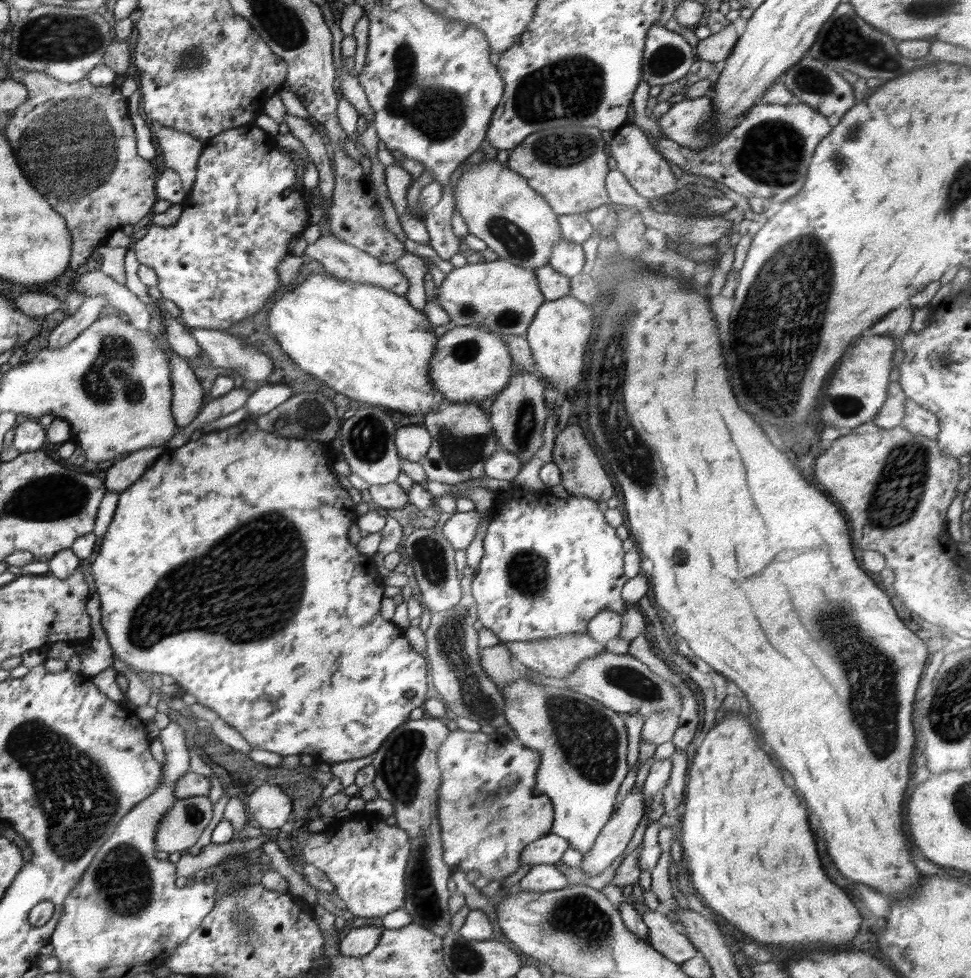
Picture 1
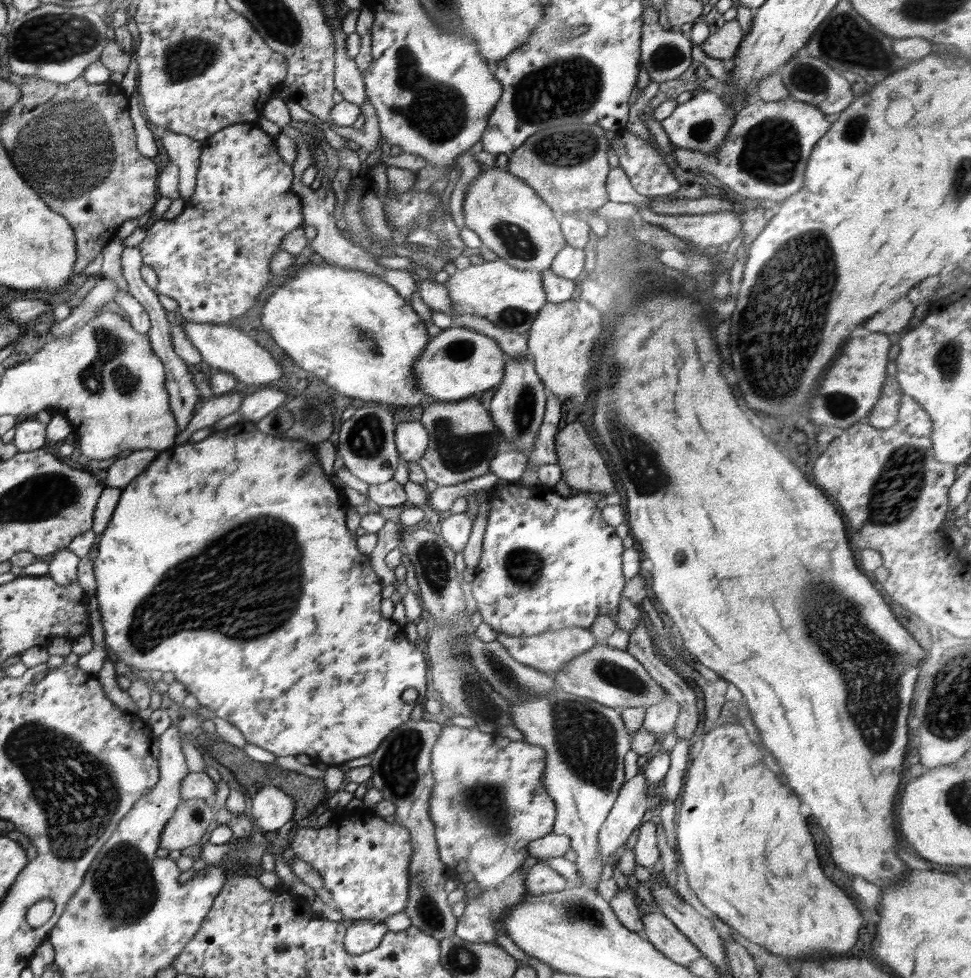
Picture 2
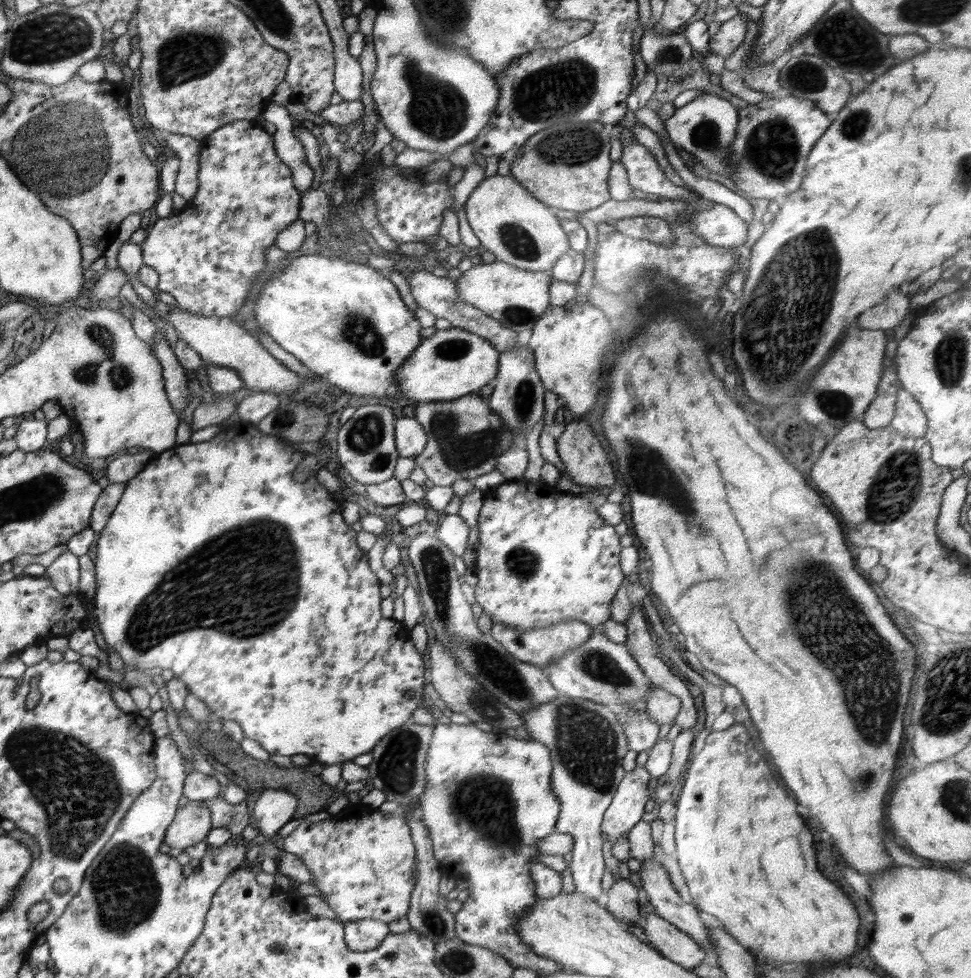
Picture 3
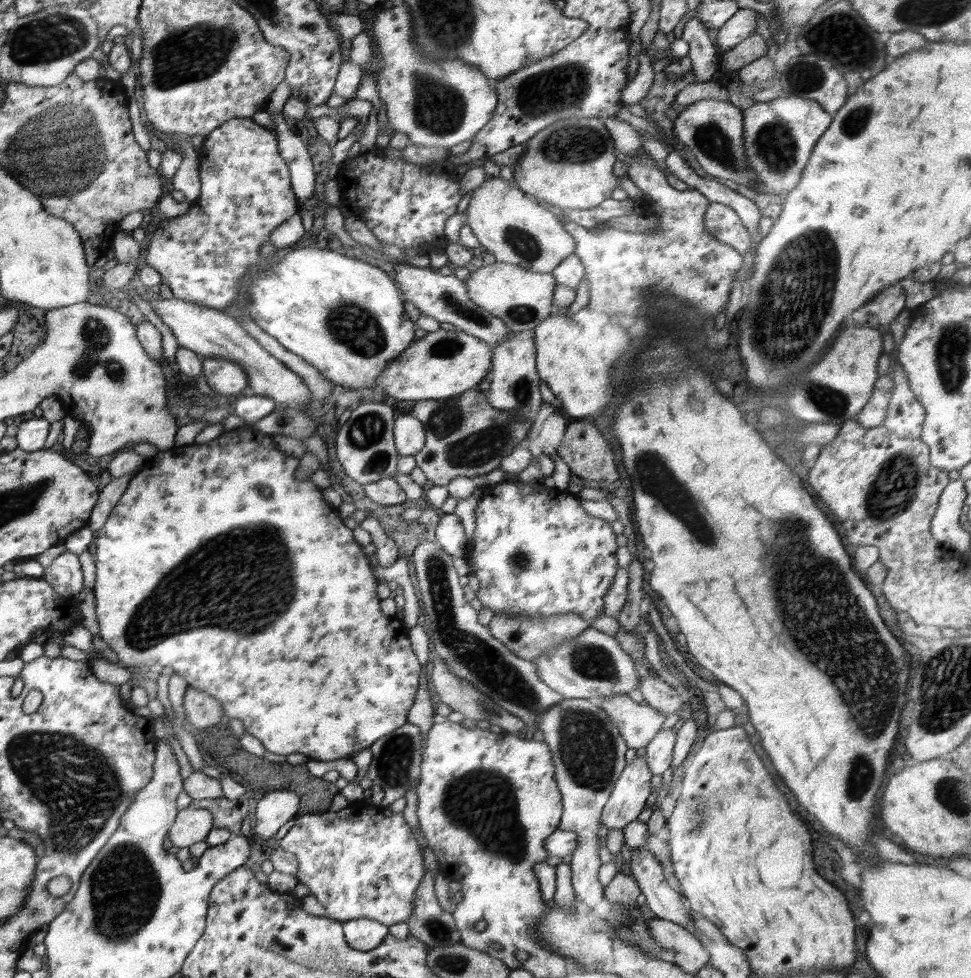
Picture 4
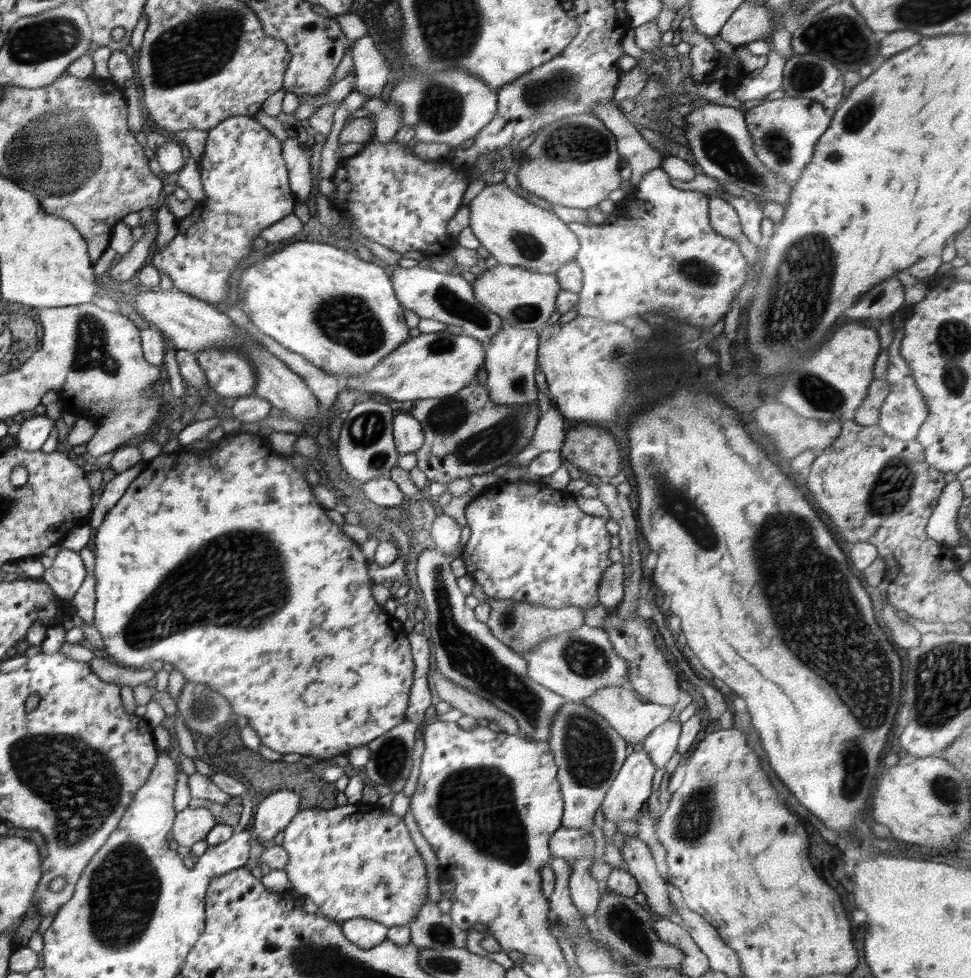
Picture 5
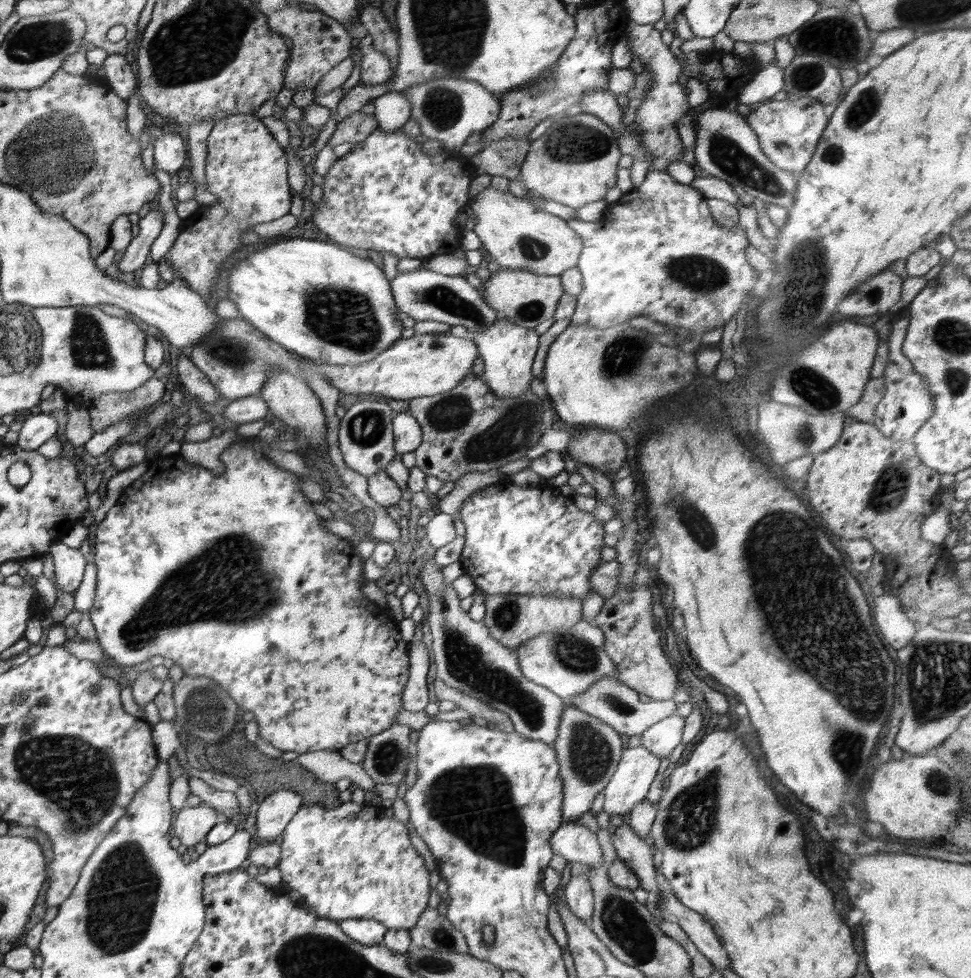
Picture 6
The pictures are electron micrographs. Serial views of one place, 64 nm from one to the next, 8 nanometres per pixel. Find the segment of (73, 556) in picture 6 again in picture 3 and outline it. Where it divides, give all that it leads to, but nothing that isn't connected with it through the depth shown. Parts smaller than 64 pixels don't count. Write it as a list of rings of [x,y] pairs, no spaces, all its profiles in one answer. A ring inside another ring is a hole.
[[[68,550],[65,551],[54,560],[51,566],[46,568],[44,576],[53,581],[61,593],[68,594],[78,591],[79,557]]]

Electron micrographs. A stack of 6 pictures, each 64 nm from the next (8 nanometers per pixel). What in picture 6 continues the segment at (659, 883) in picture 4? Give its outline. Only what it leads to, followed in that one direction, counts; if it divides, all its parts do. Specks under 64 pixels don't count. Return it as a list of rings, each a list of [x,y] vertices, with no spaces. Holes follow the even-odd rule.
[[[623,824],[617,827],[611,840],[618,859],[623,860],[639,878],[639,886],[652,892],[658,899],[661,896],[661,887],[656,881],[656,868],[652,861],[653,849],[632,830],[630,825]]]

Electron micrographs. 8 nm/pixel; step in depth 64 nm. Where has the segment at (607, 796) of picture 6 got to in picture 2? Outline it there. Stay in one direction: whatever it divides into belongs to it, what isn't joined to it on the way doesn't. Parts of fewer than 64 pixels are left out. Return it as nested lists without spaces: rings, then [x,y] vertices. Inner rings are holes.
[[[637,773],[621,786],[613,807],[599,830],[599,858],[606,864],[608,858],[626,844],[630,834],[640,826],[646,810],[653,801],[648,797],[644,773]]]

